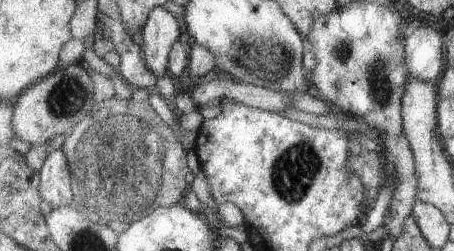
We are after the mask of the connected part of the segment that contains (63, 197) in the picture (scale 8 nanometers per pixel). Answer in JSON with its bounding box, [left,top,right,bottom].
[40,149,76,210]

